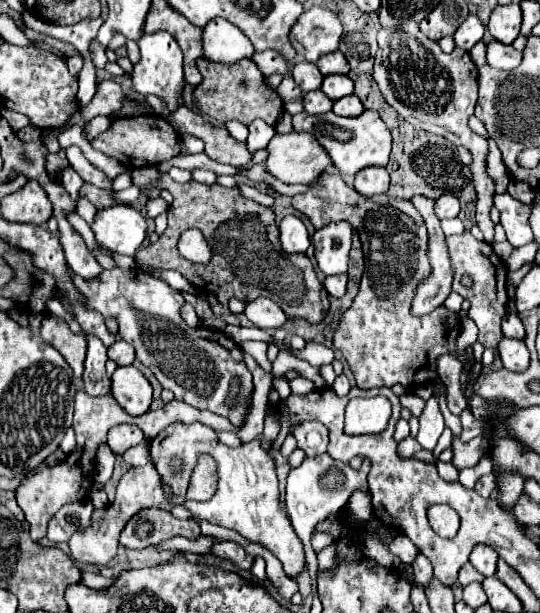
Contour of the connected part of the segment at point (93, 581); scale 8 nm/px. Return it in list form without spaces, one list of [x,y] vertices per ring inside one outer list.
[[[83,572],[83,576],[81,576],[81,582],[85,584],[85,586],[89,586],[89,588],[107,588],[107,586],[111,586],[111,578],[105,578],[105,576],[101,576],[101,574],[91,574],[91,572]]]

